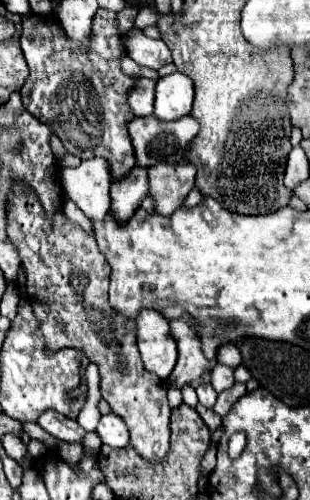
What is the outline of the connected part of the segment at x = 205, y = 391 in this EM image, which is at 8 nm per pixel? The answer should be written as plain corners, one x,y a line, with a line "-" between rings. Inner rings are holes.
200,385
200,387
196,387
196,393
198,393
198,401
200,401
204,407
208,407
208,409
214,405
214,401
216,401
216,397
218,397
218,393
214,391
212,385

